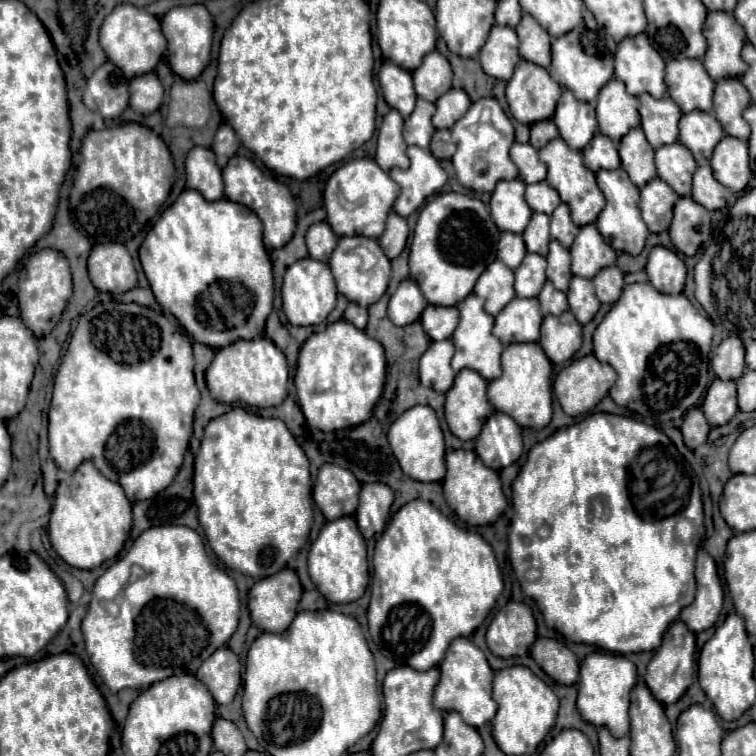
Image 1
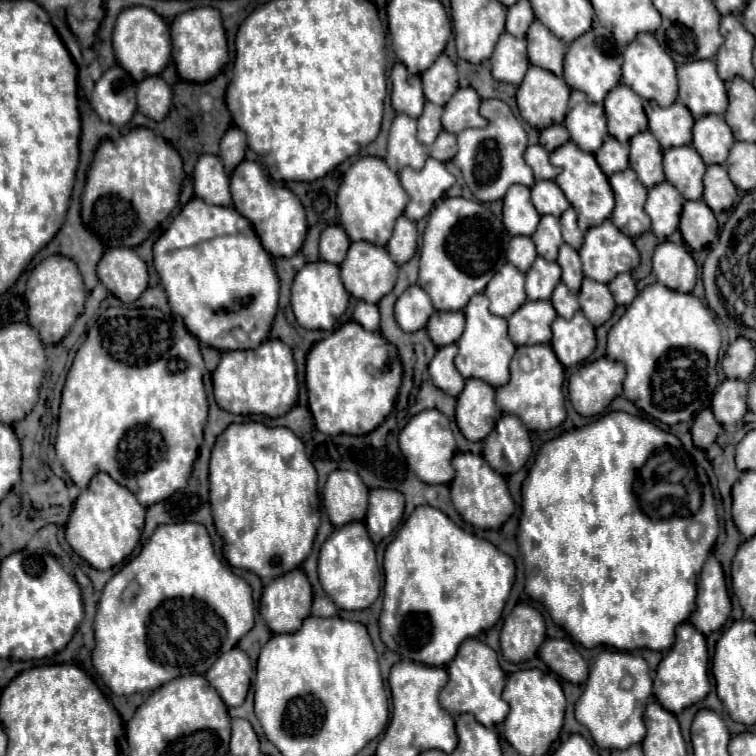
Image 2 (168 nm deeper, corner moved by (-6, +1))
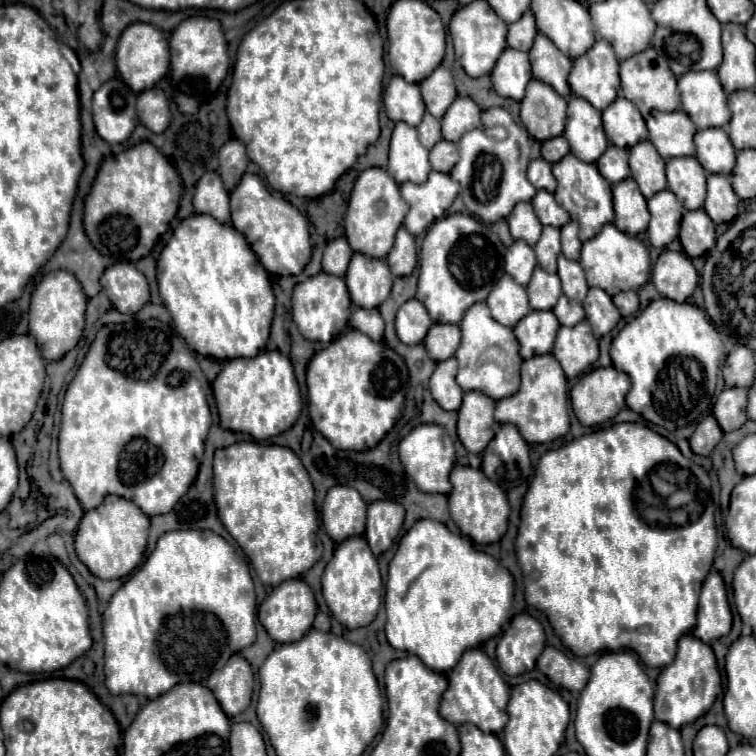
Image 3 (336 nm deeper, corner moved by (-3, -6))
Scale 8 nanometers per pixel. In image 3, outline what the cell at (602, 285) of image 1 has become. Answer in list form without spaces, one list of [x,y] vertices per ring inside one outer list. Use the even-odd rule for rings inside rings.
[[[629,290],[629,292],[621,292],[617,294],[617,298],[613,298],[617,310],[627,318],[627,316],[633,316],[637,310],[639,310],[639,296],[637,292]]]

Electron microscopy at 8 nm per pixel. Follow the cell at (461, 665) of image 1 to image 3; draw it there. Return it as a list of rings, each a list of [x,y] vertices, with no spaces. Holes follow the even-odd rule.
[[[473,648],[461,656],[461,662],[449,672],[449,688],[443,694],[439,714],[451,724],[473,722],[485,734],[501,734],[505,728],[505,706],[509,702],[509,686],[503,682],[491,658],[481,650]]]

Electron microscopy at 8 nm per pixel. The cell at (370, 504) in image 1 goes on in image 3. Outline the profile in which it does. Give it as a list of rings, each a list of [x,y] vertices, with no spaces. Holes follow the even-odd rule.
[[[377,500],[369,504],[365,538],[375,556],[389,550],[399,536],[405,520],[405,508],[391,500]]]

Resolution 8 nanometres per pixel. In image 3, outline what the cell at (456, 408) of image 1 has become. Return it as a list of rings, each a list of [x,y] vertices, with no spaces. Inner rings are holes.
[[[465,392],[463,404],[459,408],[457,434],[467,452],[481,454],[485,446],[495,436],[495,418],[493,418],[495,402],[485,398],[485,394]]]

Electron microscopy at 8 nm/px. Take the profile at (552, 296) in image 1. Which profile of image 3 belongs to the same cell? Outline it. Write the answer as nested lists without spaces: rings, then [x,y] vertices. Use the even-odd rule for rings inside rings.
[[[561,296],[557,306],[553,308],[553,312],[557,314],[557,320],[563,324],[563,326],[575,326],[577,322],[581,322],[585,318],[585,310],[581,304]]]

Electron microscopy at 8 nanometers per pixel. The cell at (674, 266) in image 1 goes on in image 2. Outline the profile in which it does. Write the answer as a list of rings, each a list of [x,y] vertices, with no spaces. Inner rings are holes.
[[[664,241],[652,255],[652,273],[674,291],[690,293],[696,283],[696,263],[684,245]]]

